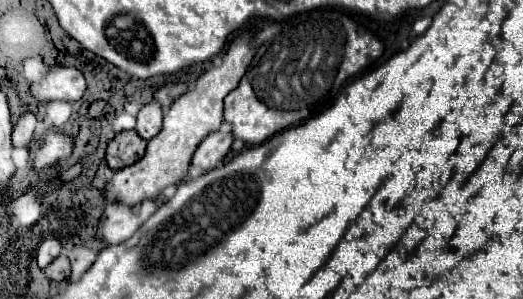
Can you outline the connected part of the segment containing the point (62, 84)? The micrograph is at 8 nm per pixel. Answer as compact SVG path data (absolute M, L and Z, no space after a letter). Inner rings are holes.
M57 67L43 81L31 83L31 93L39 101L79 101L87 89L85 77L75 67Z

